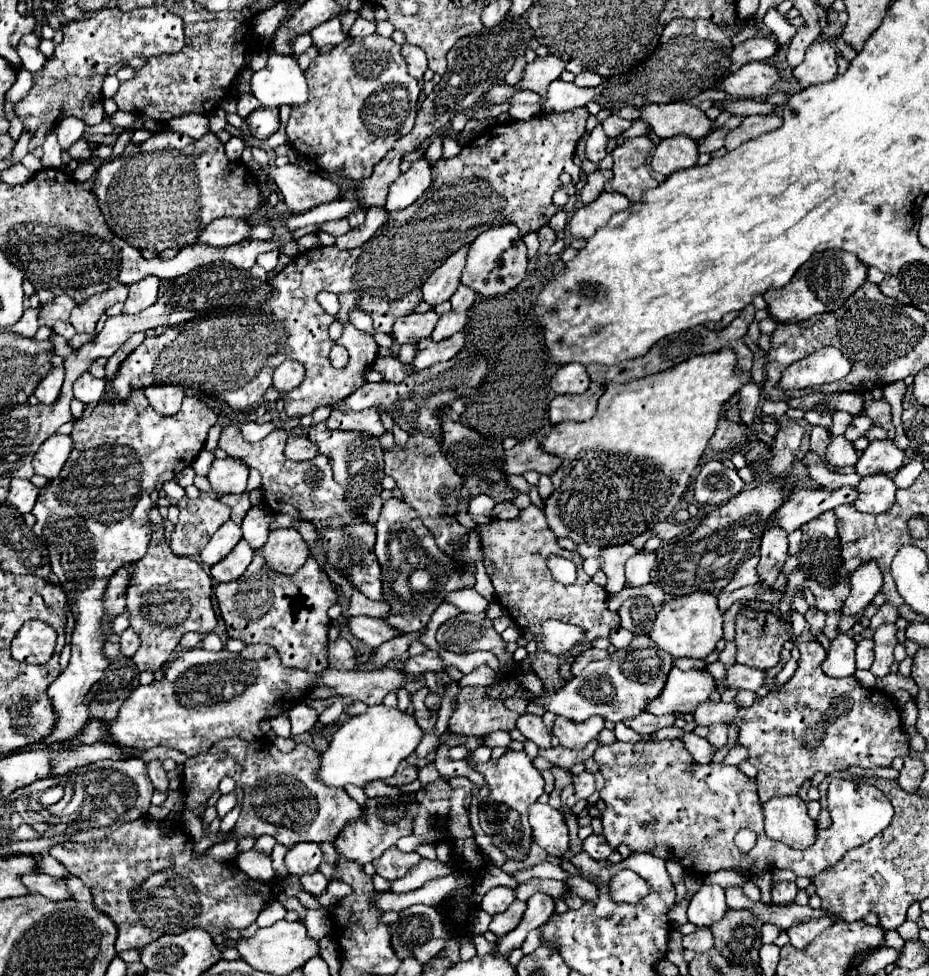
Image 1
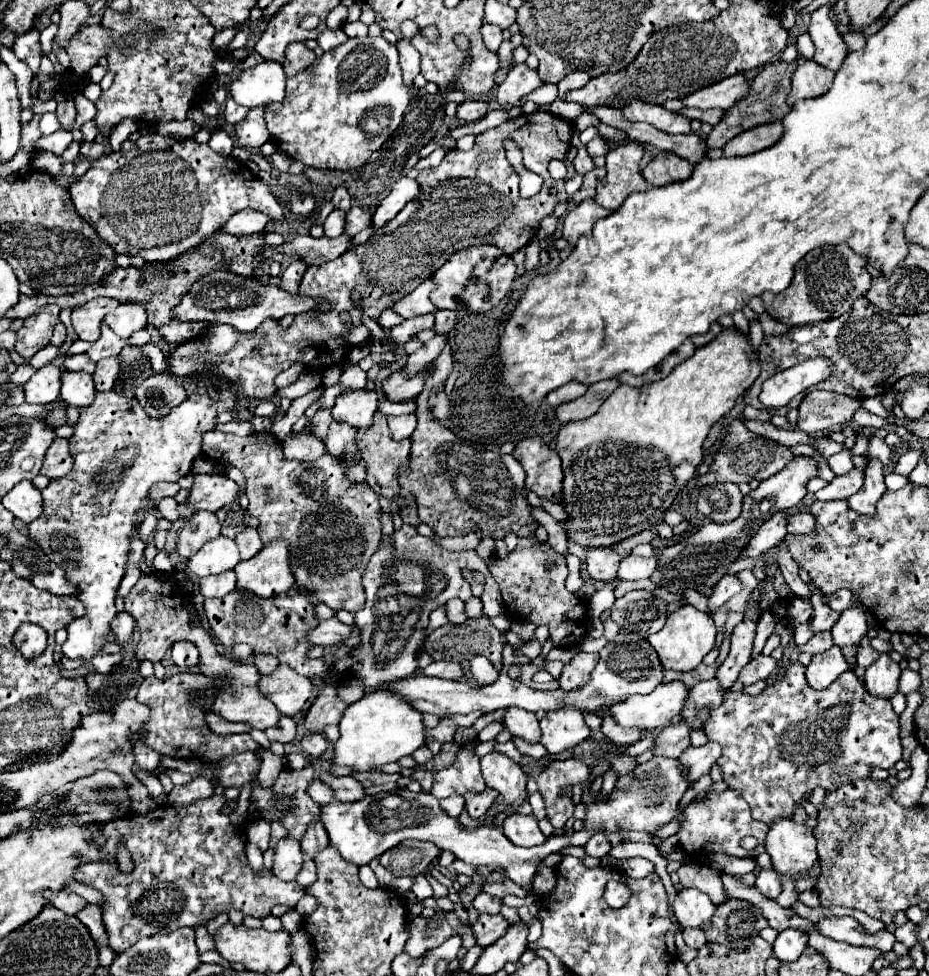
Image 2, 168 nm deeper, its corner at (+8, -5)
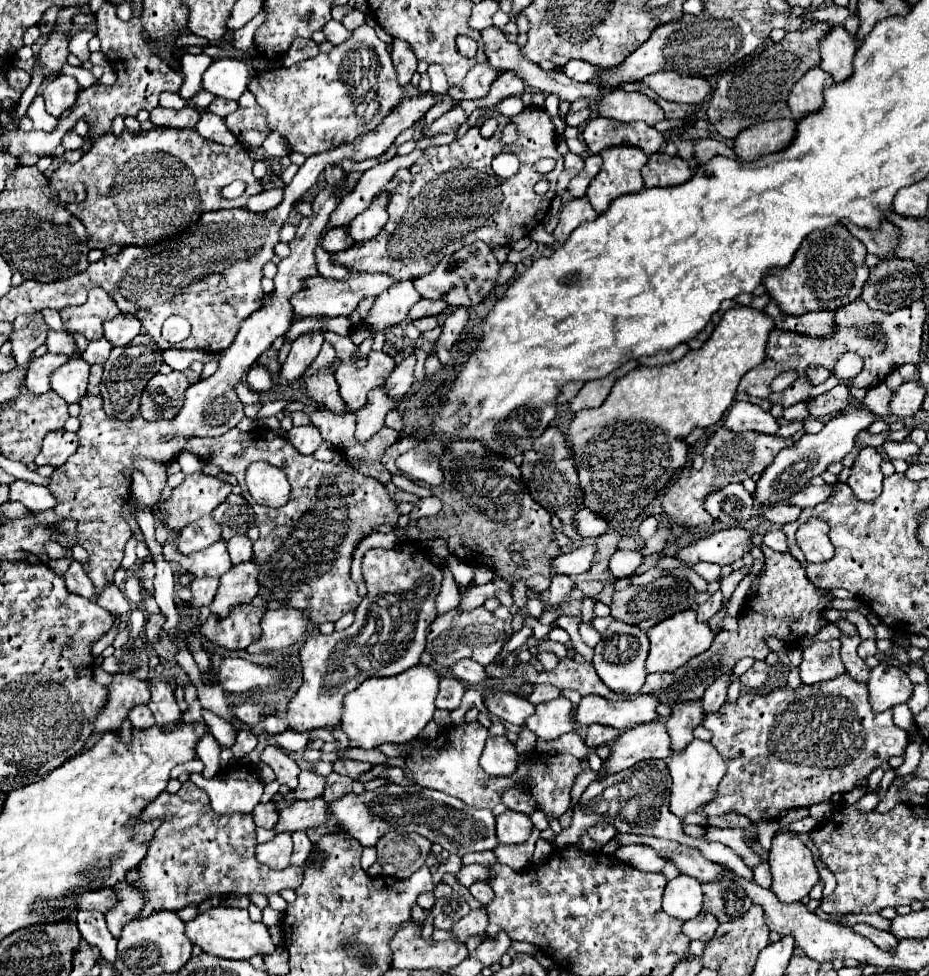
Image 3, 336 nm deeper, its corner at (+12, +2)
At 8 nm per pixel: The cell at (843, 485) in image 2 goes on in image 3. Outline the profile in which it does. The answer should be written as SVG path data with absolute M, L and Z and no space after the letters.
M823 484L823 486L805 486L801 492L793 494L787 502L793 506L799 506L801 510L811 508L821 504L823 500L827 500L827 494L831 494L831 486Z

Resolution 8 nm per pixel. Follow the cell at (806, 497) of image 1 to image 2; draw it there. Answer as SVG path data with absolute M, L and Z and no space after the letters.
M783 509L783 511L777 511L769 521L765 521L759 531L753 535L751 543L745 547L743 555L741 557L757 557L761 555L763 551L775 547L785 535L787 535L787 519L791 517L791 511L789 509Z

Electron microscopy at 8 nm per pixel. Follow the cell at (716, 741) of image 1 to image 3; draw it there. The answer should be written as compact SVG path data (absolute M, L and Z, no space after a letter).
M693 740L687 746L687 750L683 750L683 754L673 754L665 762L667 762L667 768L673 778L669 810L679 818L685 818L687 812L697 812L701 806L711 802L715 796L715 790L727 770L721 754L711 746L711 742L703 742L703 740Z

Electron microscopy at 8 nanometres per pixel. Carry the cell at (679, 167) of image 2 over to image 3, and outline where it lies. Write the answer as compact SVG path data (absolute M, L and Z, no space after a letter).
M661 152L649 156L649 162L645 164L641 172L643 172L643 180L647 188L679 186L679 184L685 184L693 176L687 162L679 160L677 156L669 156Z

